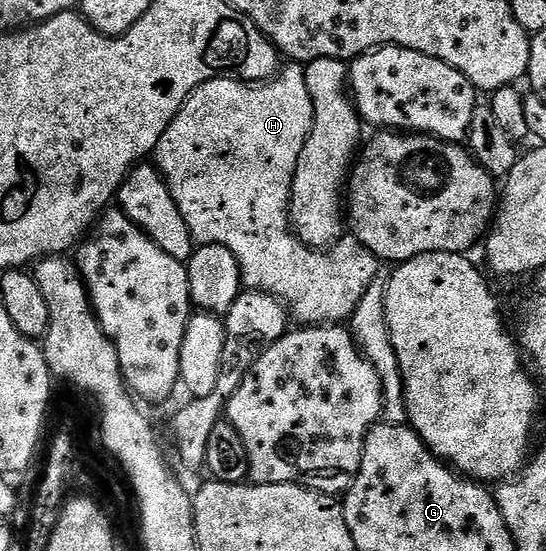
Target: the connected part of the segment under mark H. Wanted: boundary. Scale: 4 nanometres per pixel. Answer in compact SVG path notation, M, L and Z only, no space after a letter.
M291 63L280 68L278 74L266 83L248 83L237 81L234 77L215 77L212 81L205 82L201 87L189 95L187 102L181 107L181 111L169 123L165 135L157 143L153 154L154 164L157 166L162 178L166 181L169 191L173 195L173 203L177 203L177 211L181 211L181 219L191 232L191 238L199 245L220 245L229 247L233 255L237 255L237 263L241 267L243 284L248 290L256 293L268 293L279 298L287 306L290 316L299 320L298 324L303 327L316 325L338 325L354 317L359 304L368 296L371 284L379 273L381 262L378 257L371 254L358 239L340 239L326 251L310 249L303 240L295 234L291 224L291 188L297 171L297 159L301 159L301 151L311 134L311 128L315 122L313 115L313 99L309 99L309 87L305 87L305 69L302 64Z

